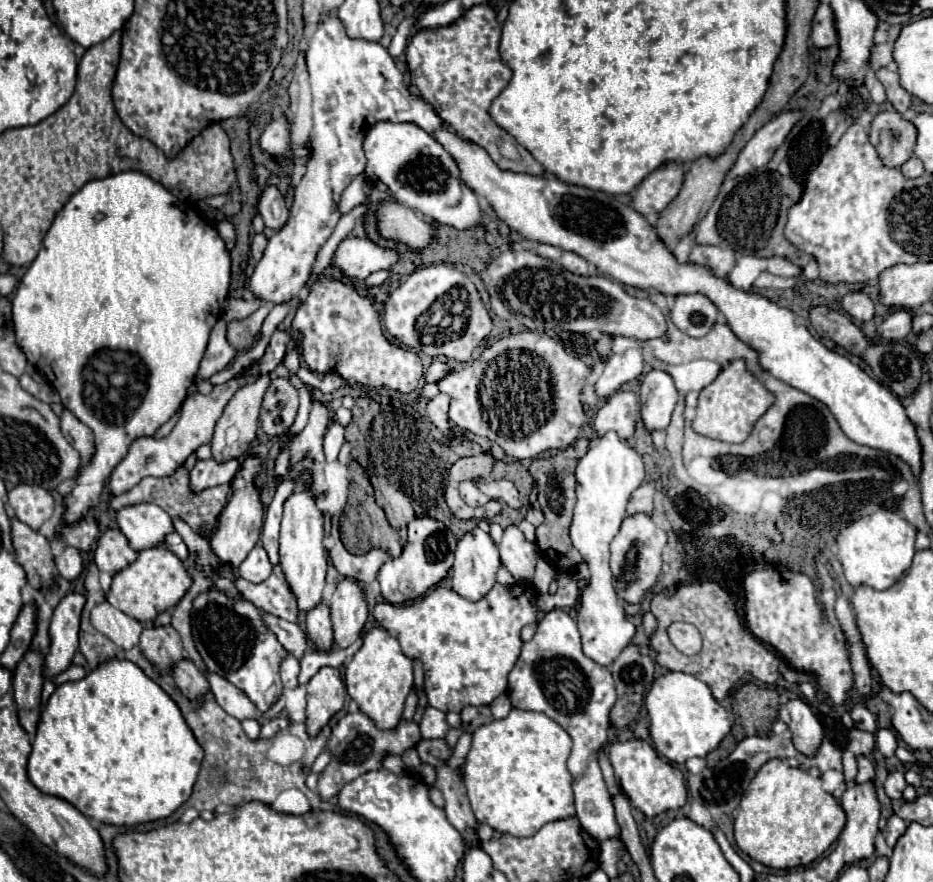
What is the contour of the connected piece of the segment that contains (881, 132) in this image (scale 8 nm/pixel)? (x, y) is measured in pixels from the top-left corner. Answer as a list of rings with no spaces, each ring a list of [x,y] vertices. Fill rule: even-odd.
[[[887,108],[873,118],[869,138],[883,164],[889,168],[899,168],[915,150],[917,130],[913,122],[905,120],[895,108]]]

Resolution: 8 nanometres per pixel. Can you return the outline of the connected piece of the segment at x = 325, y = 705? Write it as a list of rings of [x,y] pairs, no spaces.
[[[323,666],[307,682],[307,732],[315,736],[343,708],[345,684],[339,670]]]

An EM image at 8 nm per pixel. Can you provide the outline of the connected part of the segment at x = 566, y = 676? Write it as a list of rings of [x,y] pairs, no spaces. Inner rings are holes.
[[[555,608],[543,614],[535,636],[529,642],[523,642],[519,660],[509,672],[507,680],[507,692],[513,708],[543,712],[573,738],[573,750],[567,768],[573,774],[575,808],[581,826],[597,842],[603,838],[619,836],[619,824],[613,814],[611,794],[607,794],[607,786],[597,762],[597,754],[607,742],[609,710],[617,698],[615,684],[611,672],[605,666],[599,666],[583,654],[577,624],[565,610]],[[563,680],[571,680],[577,690],[569,690]]]

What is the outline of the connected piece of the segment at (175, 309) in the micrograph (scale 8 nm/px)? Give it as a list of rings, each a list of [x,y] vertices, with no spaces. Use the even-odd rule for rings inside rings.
[[[119,172],[101,180],[87,182],[79,192],[75,192],[69,202],[63,206],[63,210],[55,216],[53,226],[43,238],[43,248],[39,250],[37,258],[25,272],[25,276],[19,282],[19,288],[11,300],[11,314],[15,324],[15,334],[21,350],[25,352],[29,364],[33,364],[39,372],[43,372],[49,380],[49,384],[59,392],[61,404],[69,408],[83,424],[87,424],[95,434],[95,454],[89,462],[85,462],[77,476],[73,490],[63,500],[63,524],[71,526],[77,524],[91,508],[97,506],[105,480],[113,472],[113,468],[125,458],[129,444],[135,438],[141,436],[153,436],[183,404],[187,388],[193,384],[193,378],[199,370],[199,362],[203,358],[203,350],[209,342],[209,332],[219,320],[221,306],[227,298],[231,282],[231,260],[229,252],[225,248],[225,242],[219,238],[217,230],[209,226],[203,218],[199,218],[191,208],[187,208],[183,202],[179,202],[167,188],[163,188],[159,182],[153,182],[149,176],[141,172]]]

